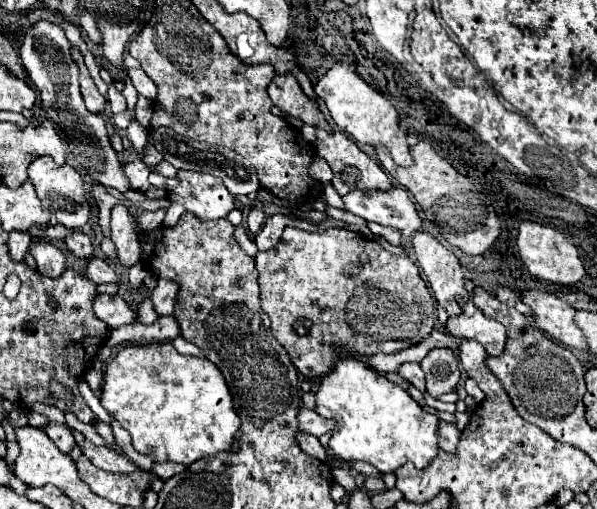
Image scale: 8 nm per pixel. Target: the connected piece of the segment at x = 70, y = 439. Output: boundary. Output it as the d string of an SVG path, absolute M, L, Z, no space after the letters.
M50 422L48 426L46 426L46 434L48 434L48 438L58 446L58 450L60 452L70 452L72 450L72 446L76 444L76 440L74 440L74 436L72 436L72 432L70 432L70 428L66 426L66 424L56 424L56 422Z

